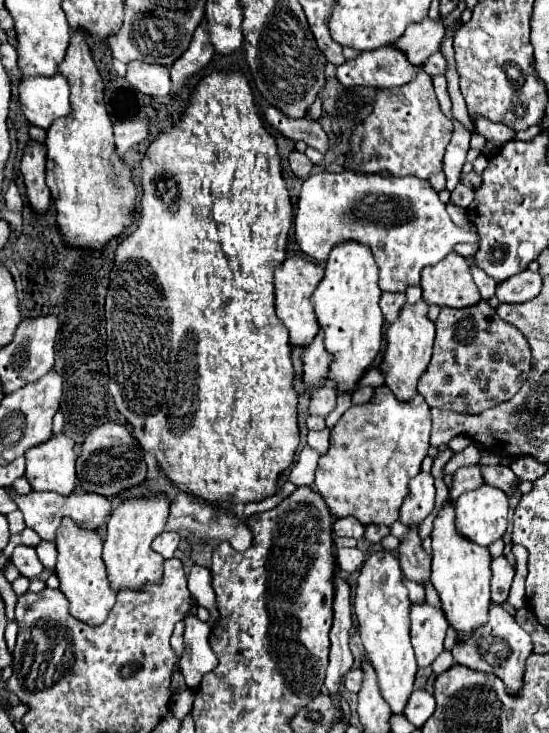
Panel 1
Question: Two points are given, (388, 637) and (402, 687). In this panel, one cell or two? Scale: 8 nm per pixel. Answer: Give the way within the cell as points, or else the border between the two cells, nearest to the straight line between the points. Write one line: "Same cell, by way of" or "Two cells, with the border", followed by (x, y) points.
Same cell, by way of (399, 688)

